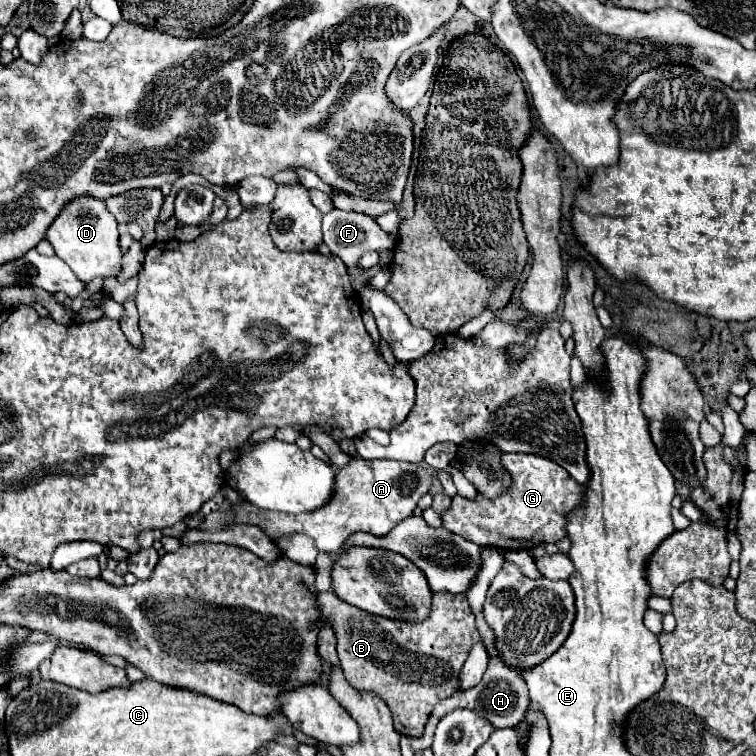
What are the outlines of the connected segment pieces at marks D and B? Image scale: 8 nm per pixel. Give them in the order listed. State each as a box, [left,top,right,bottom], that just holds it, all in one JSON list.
[[46,195,122,283],[318,591,478,737]]

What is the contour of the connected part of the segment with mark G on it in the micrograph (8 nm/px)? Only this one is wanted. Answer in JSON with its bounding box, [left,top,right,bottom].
[442,453,584,551]

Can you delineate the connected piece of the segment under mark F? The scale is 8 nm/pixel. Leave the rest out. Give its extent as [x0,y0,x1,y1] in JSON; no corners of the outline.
[322,209,394,267]

